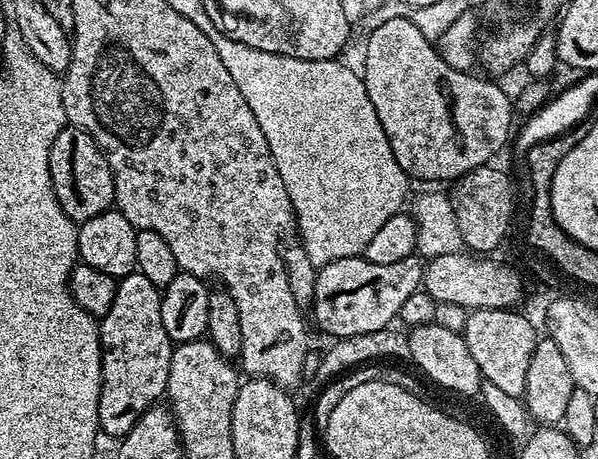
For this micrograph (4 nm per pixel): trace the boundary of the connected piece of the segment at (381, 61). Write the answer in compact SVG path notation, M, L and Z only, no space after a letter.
M389 18L389 22L381 22L381 26L370 29L369 35L371 47L366 47L366 56L361 61L365 90L369 94L369 102L373 102L373 110L377 110L381 130L385 130L385 138L389 138L393 158L397 158L397 166L405 170L408 178L412 181L454 182L474 168L482 168L494 161L491 159L495 152L501 151L506 144L508 147L512 135L513 100L491 81L494 79L482 75L470 76L454 68L449 61L443 60L442 54L435 49L436 45L405 18Z

